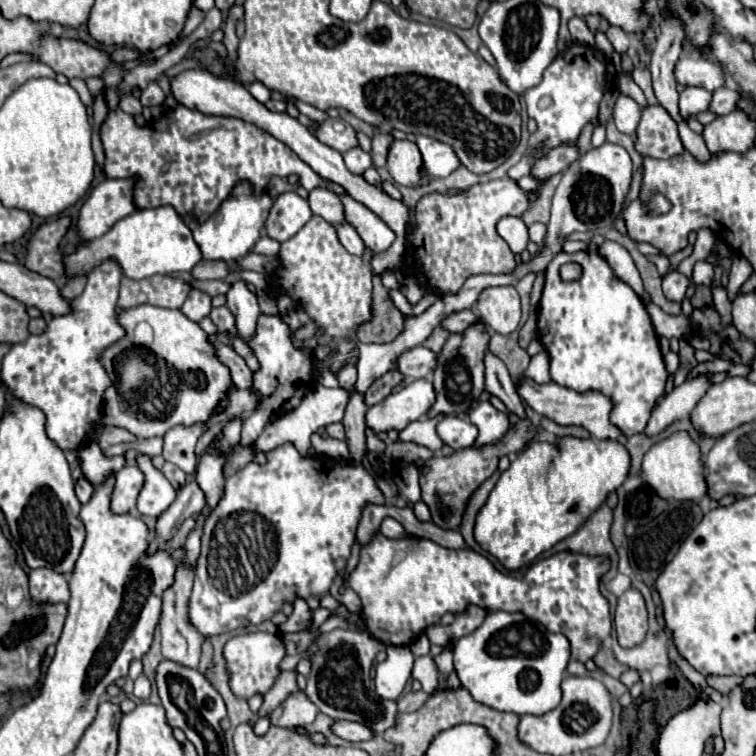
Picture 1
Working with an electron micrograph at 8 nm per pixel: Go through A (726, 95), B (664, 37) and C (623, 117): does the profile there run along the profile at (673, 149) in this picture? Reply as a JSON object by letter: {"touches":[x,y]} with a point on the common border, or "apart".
{"A":"apart","B":{"touches":[667,113]},"C":{"touches":[637,122]}}

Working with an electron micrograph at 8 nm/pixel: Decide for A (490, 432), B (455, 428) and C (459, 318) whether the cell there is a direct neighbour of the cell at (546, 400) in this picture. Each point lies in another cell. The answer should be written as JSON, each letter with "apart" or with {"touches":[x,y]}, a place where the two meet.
{"A":"apart","B":"apart","C":"apart"}

